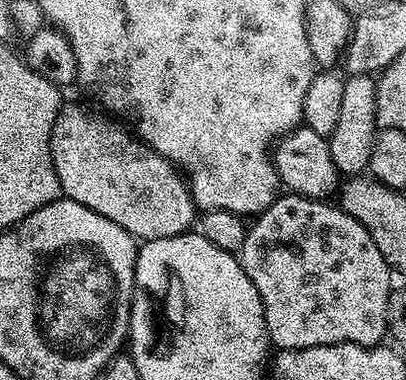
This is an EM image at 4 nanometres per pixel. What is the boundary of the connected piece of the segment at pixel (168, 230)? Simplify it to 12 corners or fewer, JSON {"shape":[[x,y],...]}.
{"shape":[[67,102],[62,195],[139,242],[196,223],[176,165],[110,115]]}

